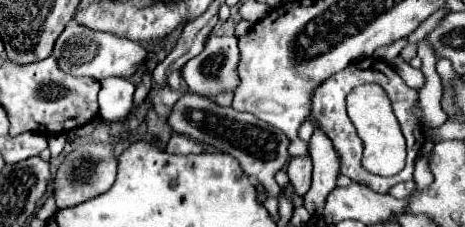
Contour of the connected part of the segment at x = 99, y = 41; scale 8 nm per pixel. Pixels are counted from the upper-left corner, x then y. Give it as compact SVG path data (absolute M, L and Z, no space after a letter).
M69 22L55 42L53 56L59 68L71 76L89 76L89 78L103 80L107 76L123 76L123 78L133 76L133 72L147 58L147 52L137 42L131 42L127 38L119 38L109 32L99 32L99 30L85 28L77 22Z

